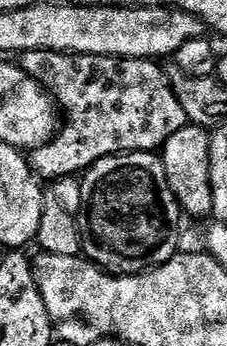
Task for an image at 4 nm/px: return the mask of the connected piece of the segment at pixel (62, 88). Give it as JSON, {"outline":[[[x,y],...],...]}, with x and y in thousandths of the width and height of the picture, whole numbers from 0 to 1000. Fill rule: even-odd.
{"outline":[[[145,145],[93,159],[97,205],[150,228],[282,332],[282,361],[207,422],[176,422],[123,445],[132,488],[172,517],[251,520],[317,514],[423,477],[445,457],[498,445],[692,436],[758,393],[828,358],[793,289],[775,289],[736,211],[714,208],[683,176],[652,168],[498,168],[493,162],[388,162],[383,156],[264,156],[225,145]]]}

